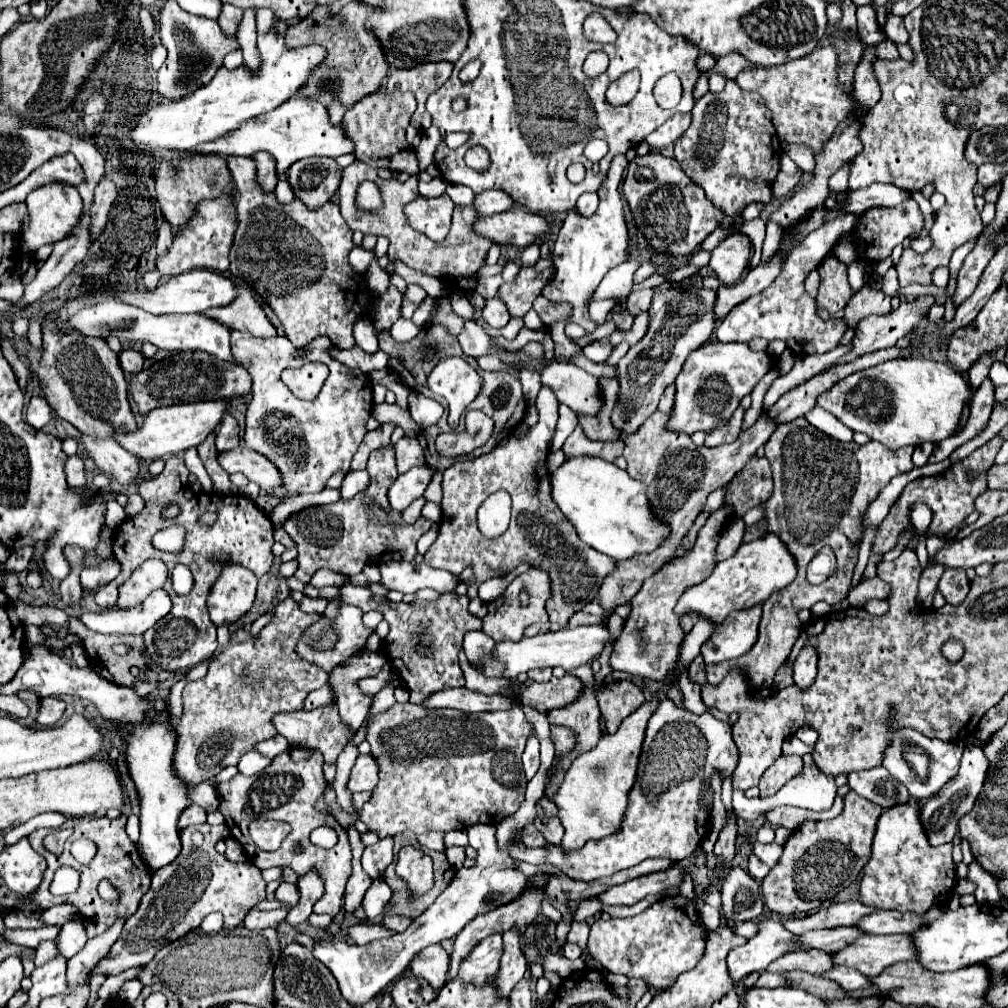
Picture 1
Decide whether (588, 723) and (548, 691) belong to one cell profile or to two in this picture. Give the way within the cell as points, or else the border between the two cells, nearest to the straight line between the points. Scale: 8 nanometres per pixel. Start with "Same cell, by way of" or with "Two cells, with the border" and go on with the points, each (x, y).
Two cells, with the border (546, 713), (555, 708), (563, 708), (563, 705), (576, 702), (577, 698), (582, 696), (584, 690), (582, 683)

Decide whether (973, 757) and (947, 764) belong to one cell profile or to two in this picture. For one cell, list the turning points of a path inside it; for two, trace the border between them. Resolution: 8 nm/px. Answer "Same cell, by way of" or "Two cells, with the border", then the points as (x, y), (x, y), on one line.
Two cells, with the border (921, 802), (936, 796), (937, 792), (940, 792), (941, 788), (944, 788), (945, 784), (957, 775), (966, 744)

